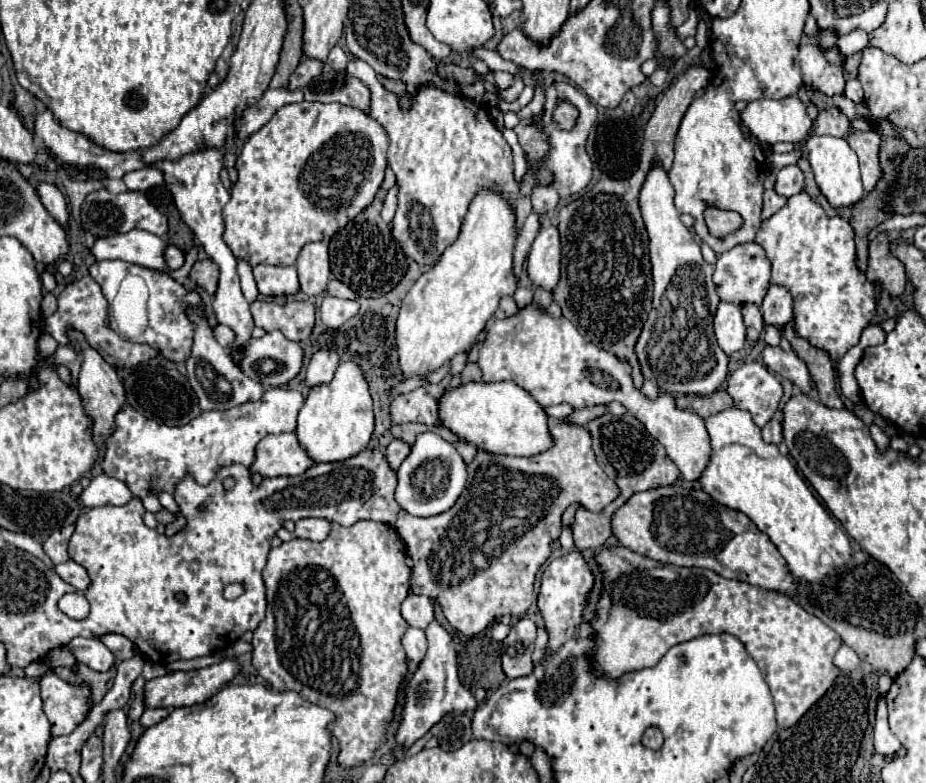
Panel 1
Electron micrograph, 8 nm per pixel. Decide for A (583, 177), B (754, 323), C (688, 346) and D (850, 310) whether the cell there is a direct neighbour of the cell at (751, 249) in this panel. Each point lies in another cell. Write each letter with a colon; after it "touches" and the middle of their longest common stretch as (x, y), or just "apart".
A: apart
B: touches (749, 302)
C: touches (715, 283)
D: touches (767, 258)

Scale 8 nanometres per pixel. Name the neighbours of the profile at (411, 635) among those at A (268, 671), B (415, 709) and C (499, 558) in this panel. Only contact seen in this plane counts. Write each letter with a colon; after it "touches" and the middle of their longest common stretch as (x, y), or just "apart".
A: touches (402, 644)
B: touches (426, 647)
C: apart

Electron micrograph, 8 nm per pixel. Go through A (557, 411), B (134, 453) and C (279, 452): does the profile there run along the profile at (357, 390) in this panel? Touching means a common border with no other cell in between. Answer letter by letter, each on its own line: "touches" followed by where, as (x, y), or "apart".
A: apart
B: touches (298, 412)
C: touches (305, 447)

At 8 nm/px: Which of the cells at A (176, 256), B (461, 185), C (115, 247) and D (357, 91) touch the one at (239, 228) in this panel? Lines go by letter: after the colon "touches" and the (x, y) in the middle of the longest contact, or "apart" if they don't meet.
A: apart
B: touches (385, 132)
C: apart
D: touches (337, 102)

